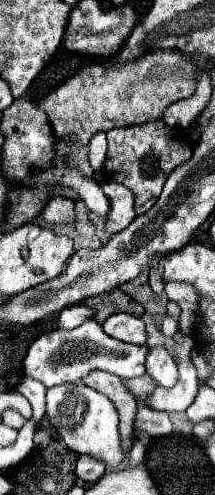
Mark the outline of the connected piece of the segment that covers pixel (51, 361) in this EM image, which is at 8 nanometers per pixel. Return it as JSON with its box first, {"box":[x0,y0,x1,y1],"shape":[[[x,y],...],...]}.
{"box":[24,321,146,387],"shape":[[[84,321],[80,327],[72,331],[50,331],[40,335],[28,349],[28,357],[24,357],[24,375],[44,383],[46,387],[62,385],[62,383],[76,383],[92,369],[102,369],[122,379],[140,377],[146,373],[146,345],[128,345],[108,337],[98,321]]]}

